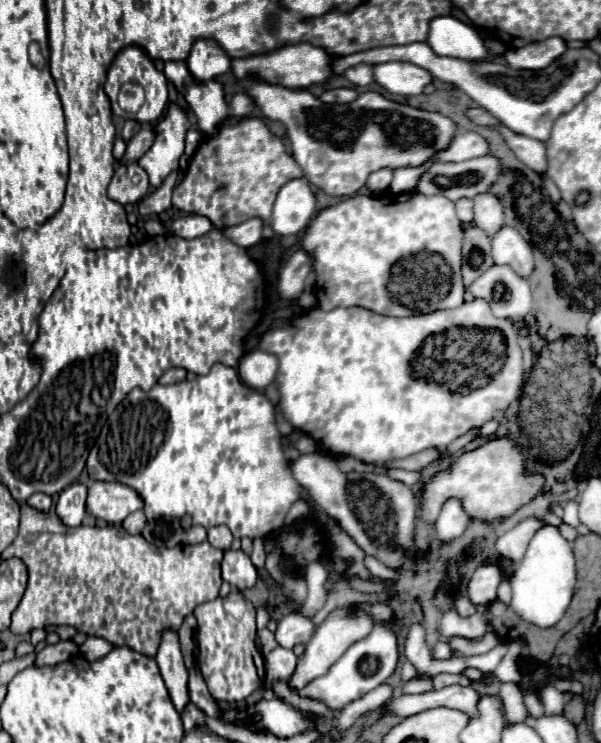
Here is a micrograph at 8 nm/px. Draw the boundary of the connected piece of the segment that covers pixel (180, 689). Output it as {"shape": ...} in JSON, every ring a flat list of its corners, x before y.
{"shape":[[174,631,164,633,158,655,156,655,156,663,160,667,160,675,172,697,172,703,182,715,184,707,188,705,188,671,184,667,180,645,178,645,178,635]]}

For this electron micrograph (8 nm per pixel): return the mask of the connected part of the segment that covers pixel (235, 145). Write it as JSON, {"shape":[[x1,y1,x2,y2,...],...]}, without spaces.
{"shape":[[248,117,236,125,226,125,214,137,204,139,204,143,196,149,182,183,176,185,172,203,176,209,184,213,198,213,208,217,214,227,234,227,252,217,268,221,280,187,296,177,302,177,302,169,298,167,294,157,286,153,282,139,272,135,270,129,260,119]]}

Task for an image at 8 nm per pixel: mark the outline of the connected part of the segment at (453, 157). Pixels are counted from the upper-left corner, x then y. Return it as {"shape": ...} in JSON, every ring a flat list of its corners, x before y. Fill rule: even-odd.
{"shape":[[462,131,454,137,450,147,440,151,432,161,466,161,472,157,486,155,488,151,490,151,488,141,482,135,474,131]]}

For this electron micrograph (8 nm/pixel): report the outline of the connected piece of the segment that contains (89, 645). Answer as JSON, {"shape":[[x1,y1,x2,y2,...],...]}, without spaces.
{"shape":[[88,636,79,647,79,652,87,661,96,661,107,655,113,649,113,645,100,637]]}

